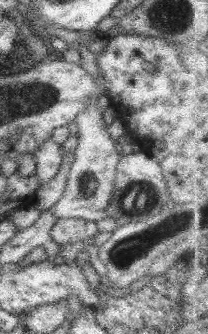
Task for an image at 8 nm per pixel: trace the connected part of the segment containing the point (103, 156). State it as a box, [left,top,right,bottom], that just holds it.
[43,104,121,222]

